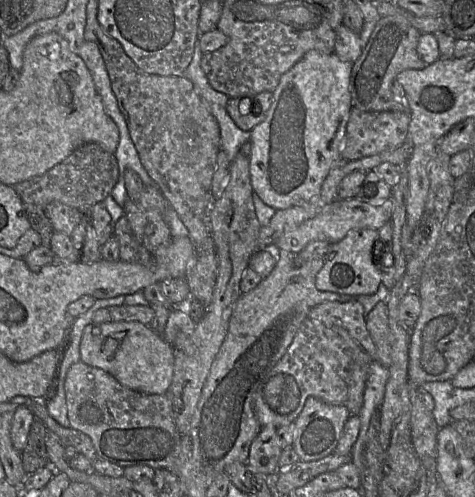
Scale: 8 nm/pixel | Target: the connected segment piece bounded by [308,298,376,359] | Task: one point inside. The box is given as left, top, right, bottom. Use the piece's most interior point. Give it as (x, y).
(350, 315)

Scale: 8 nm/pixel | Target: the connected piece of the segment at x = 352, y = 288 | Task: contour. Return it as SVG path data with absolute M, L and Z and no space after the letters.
M371 228L351 230L342 240L330 244L323 257L325 263L316 275L317 289L353 297L376 293L382 283L384 269L379 244L381 245L379 231Z

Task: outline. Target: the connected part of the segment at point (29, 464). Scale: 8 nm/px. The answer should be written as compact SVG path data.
M37 419L31 426L27 444L21 452L21 460L26 475L46 466L51 466L45 445L47 428Z

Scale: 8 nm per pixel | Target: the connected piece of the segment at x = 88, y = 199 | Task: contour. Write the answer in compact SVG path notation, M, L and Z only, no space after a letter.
M95 142L84 143L76 148L61 163L41 176L12 186L23 202L35 204L44 209L52 202L74 207L83 213L111 195L119 180L119 165L114 154Z

